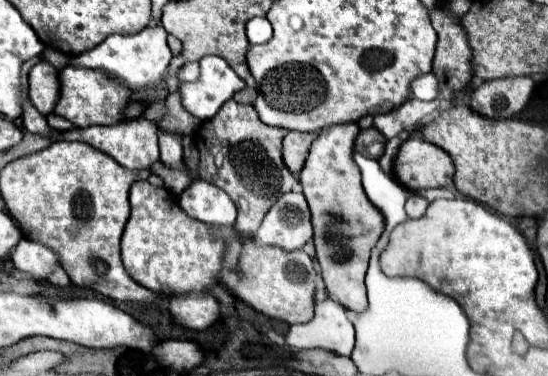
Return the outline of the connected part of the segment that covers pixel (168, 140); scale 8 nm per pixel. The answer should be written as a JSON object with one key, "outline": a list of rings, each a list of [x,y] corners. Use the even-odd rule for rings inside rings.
{"outline":[[[158,129],[158,143],[160,143],[160,161],[170,167],[184,167],[182,159],[182,135],[180,133],[166,133]]]}

